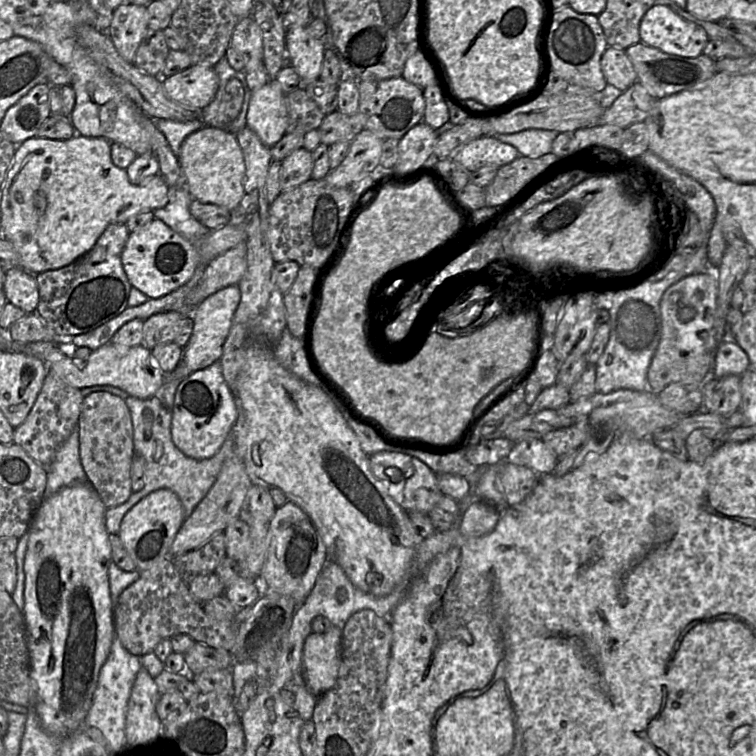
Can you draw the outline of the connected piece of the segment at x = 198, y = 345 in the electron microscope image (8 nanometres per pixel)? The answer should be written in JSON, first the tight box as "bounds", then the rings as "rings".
{"bounds":[166,285,241,379],"rings":[[[238,285],[226,287],[206,298],[188,317],[194,321],[194,329],[177,368],[166,374],[166,379],[184,379],[191,373],[219,361],[229,334],[234,313],[239,305],[241,292]]]}

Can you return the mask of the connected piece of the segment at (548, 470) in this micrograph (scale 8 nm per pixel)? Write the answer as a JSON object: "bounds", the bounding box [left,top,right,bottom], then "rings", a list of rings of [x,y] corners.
{"bounds":[506,439,558,476],"rings":[[[529,439],[515,443],[506,461],[515,465],[525,466],[539,476],[543,476],[553,473],[558,458],[541,439]]]}

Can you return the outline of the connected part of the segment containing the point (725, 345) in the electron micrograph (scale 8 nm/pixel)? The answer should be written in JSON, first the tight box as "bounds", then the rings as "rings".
{"bounds":[713,339,750,378],"rings":[[[731,339],[722,341],[716,348],[713,378],[727,375],[741,376],[750,369],[750,360],[747,353]]]}

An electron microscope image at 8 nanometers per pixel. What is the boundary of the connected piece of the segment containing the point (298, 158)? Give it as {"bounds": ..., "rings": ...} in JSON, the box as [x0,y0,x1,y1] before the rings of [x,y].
{"bounds":[280,147,312,193],"rings":[[[304,147],[293,151],[281,161],[280,193],[290,191],[311,179],[312,153]]]}

